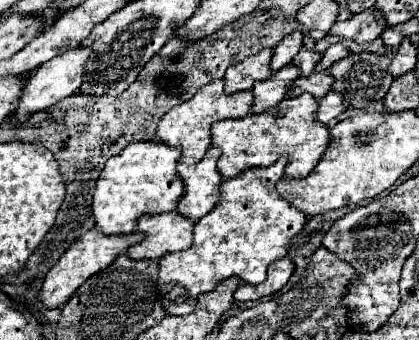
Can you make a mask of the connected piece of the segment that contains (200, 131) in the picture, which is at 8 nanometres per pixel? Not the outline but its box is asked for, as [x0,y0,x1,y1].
[156,80,254,164]

